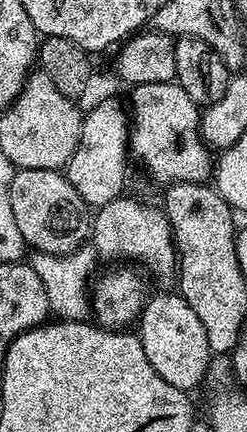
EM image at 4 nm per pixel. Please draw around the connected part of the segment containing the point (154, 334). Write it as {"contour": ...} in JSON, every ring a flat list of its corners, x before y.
{"contour":[[178,292,161,293,157,296,154,294,148,298,137,321,137,334,145,350,145,357,169,385,190,392,202,381,211,358,208,334,198,320,197,313]]}

